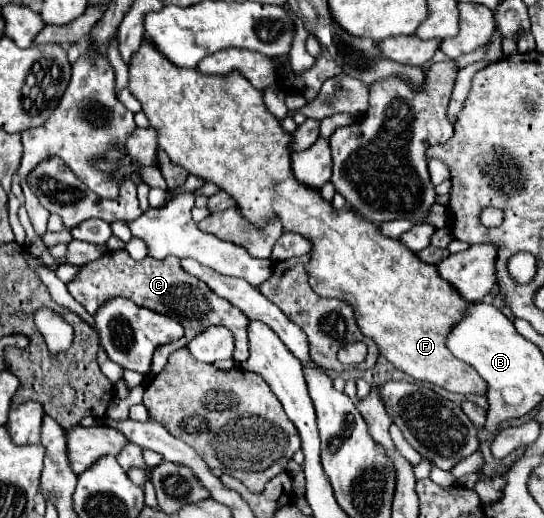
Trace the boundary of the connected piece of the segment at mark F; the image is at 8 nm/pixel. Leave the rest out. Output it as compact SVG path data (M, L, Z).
M143 39L141 49L137 49L137 53L133 53L133 61L129 61L129 91L141 101L143 113L147 115L151 127L159 133L159 147L171 157L173 163L193 175L203 177L205 181L217 183L237 201L237 207L249 221L253 221L253 225L265 225L269 215L275 211L283 223L283 231L295 231L313 241L311 263L307 265L313 291L321 297L337 297L351 303L359 329L377 343L387 361L413 379L429 381L451 393L487 395L487 383L481 375L471 365L455 359L447 349L447 335L457 321L465 317L463 313L469 309L469 301L437 277L435 265L417 261L415 253L401 241L383 237L377 225L363 221L353 209L333 213L331 203L325 203L319 191L301 185L291 171L291 151L287 149L291 139L289 133L285 133L281 123L269 113L261 91L253 89L241 73L229 73L229 77L209 77L205 73L197 73L197 69L177 69L177 65L169 65L169 61L165 61L153 45L145 45Z

